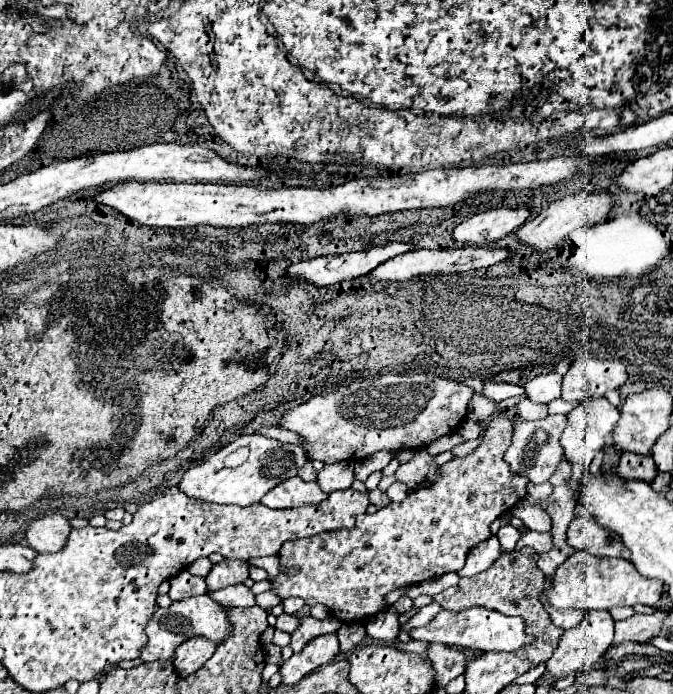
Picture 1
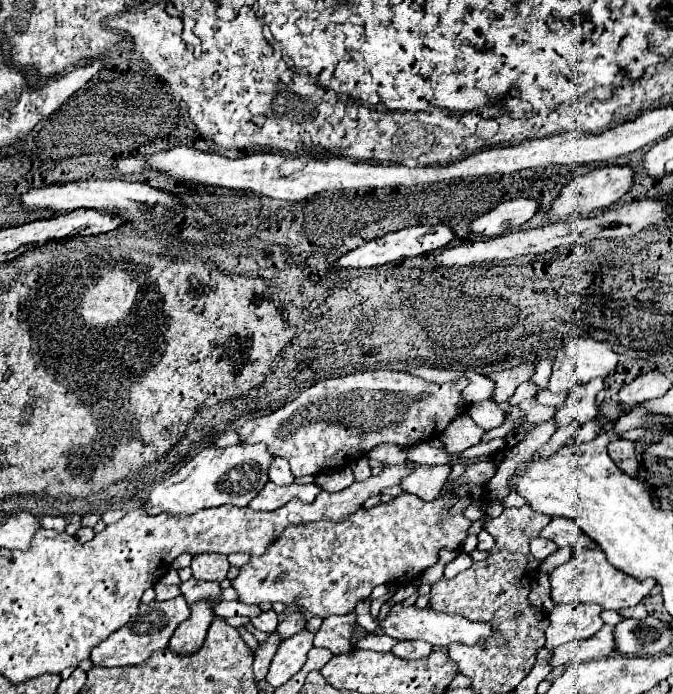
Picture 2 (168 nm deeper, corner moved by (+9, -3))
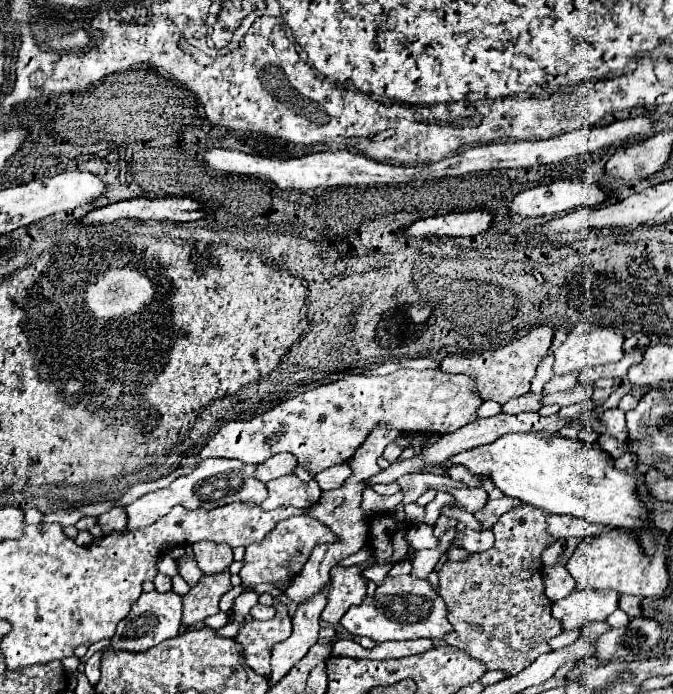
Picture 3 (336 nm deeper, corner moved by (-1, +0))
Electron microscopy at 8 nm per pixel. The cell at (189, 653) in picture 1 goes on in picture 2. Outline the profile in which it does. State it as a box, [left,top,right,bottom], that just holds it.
[168,601,214,655]

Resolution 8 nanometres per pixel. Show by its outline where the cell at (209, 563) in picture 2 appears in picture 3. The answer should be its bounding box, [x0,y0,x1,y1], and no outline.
[192,542,232,574]

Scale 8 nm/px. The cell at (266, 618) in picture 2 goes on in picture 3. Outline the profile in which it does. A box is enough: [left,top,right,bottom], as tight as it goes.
[250,604,274,620]

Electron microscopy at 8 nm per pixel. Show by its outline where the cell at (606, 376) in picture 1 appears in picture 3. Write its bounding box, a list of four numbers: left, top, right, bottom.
[554,322,626,374]

